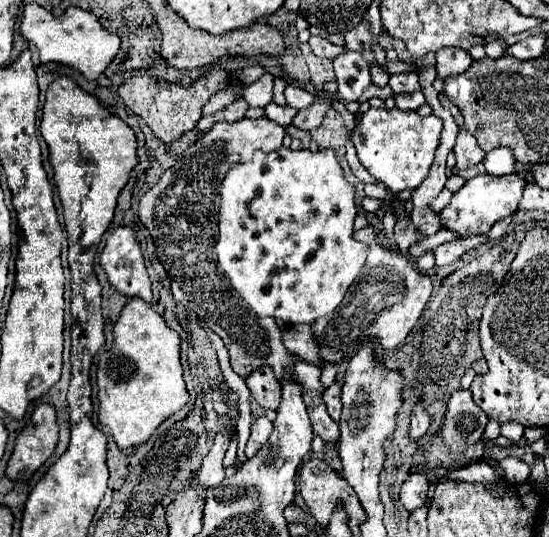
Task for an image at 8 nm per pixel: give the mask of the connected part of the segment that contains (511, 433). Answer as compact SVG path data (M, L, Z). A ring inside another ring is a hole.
M505 424L505 426L501 426L501 436L509 438L513 442L519 442L523 436L523 430L525 428L521 428L521 424Z

